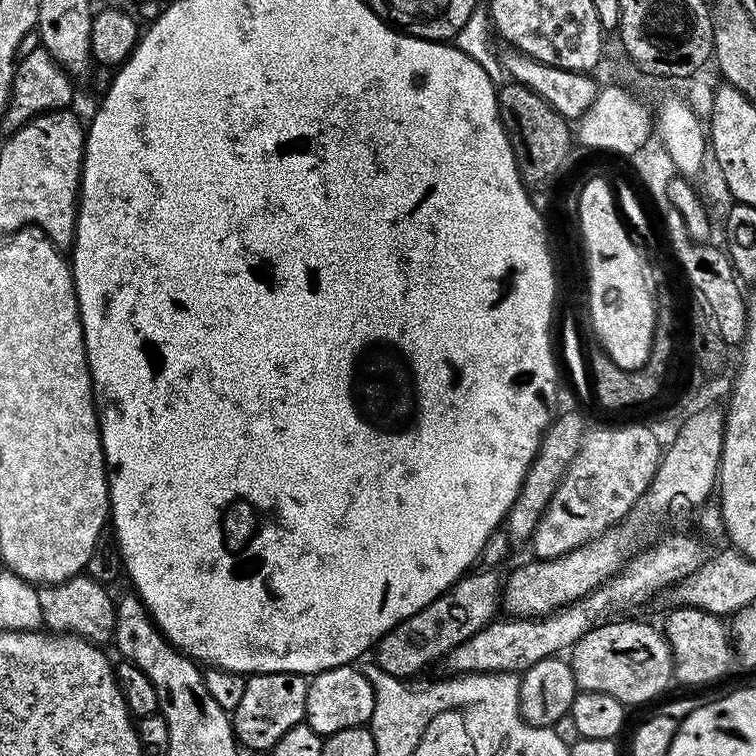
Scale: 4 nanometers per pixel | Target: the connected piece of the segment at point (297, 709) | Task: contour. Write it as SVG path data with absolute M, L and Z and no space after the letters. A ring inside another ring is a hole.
M285 672L251 677L242 704L232 716L237 743L247 751L275 751L278 742L307 719L310 688L307 677Z

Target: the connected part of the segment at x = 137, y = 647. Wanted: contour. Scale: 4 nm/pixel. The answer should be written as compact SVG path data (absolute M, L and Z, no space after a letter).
M130 594L130 597L120 600L116 613L116 635L114 643L119 652L139 671L144 673L155 684L194 684L194 670L198 666L184 653L177 651L162 631L156 627L155 621L148 613L148 609L139 597Z

